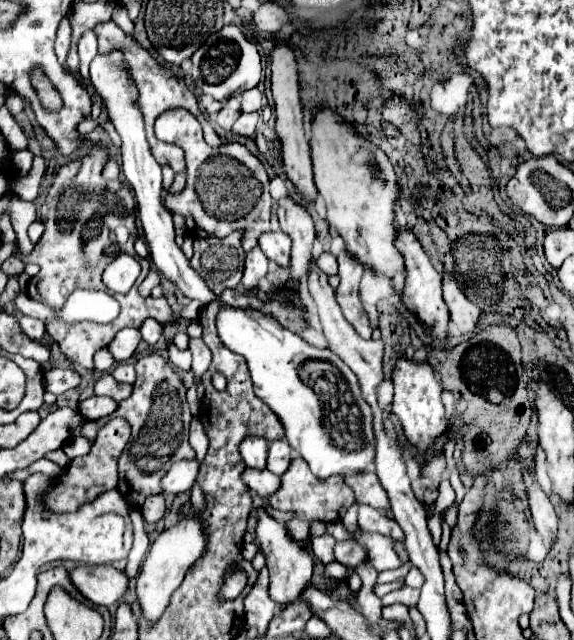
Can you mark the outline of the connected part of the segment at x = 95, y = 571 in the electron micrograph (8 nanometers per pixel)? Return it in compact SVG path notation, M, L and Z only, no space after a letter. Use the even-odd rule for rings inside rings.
M77 566L71 572L71 580L87 600L99 606L111 606L121 600L129 584L127 574L113 566Z

